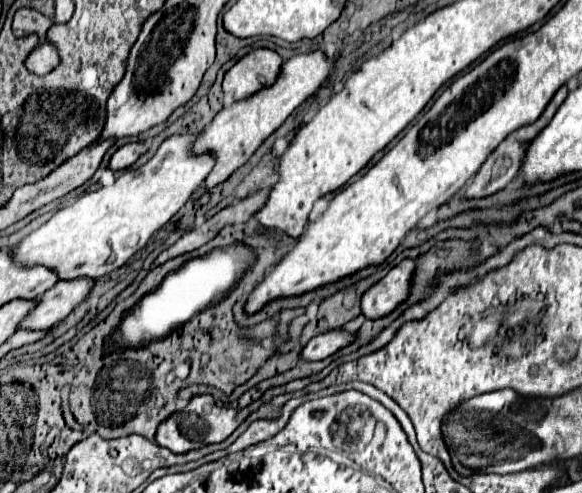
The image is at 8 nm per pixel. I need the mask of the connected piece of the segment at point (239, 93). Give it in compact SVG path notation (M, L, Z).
M255 49L237 61L223 79L223 91L235 101L251 97L257 89L273 85L281 73L283 59L271 49Z

